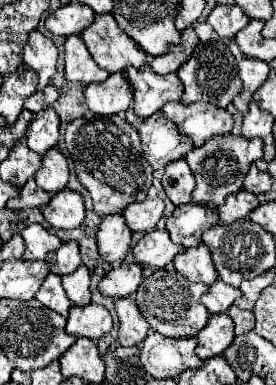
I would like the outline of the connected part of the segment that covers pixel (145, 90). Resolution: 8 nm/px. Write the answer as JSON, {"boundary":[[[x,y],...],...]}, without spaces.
{"boundary":[[[150,66],[126,68],[126,78],[134,90],[134,112],[140,118],[148,118],[158,112],[166,102],[180,100],[184,86],[176,74],[154,74]]]}

